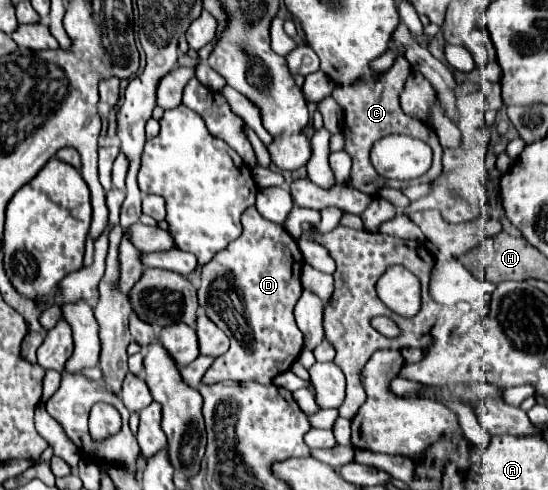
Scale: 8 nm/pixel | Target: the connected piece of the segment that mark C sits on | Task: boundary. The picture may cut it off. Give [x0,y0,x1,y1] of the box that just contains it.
[331,55,443,197]

